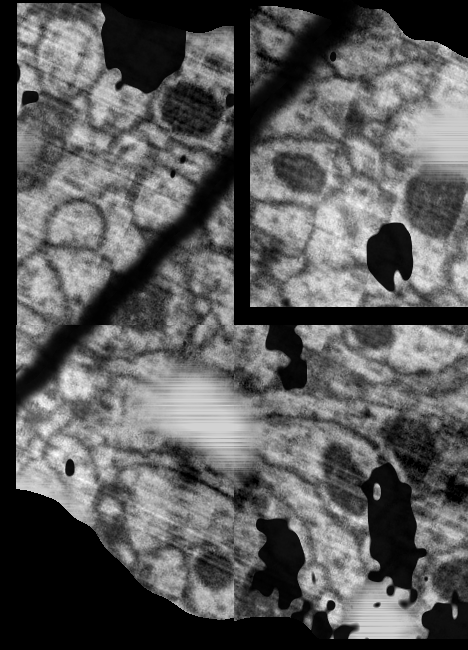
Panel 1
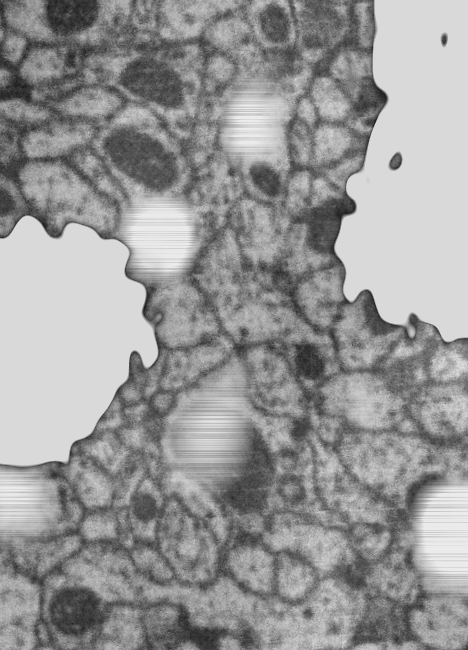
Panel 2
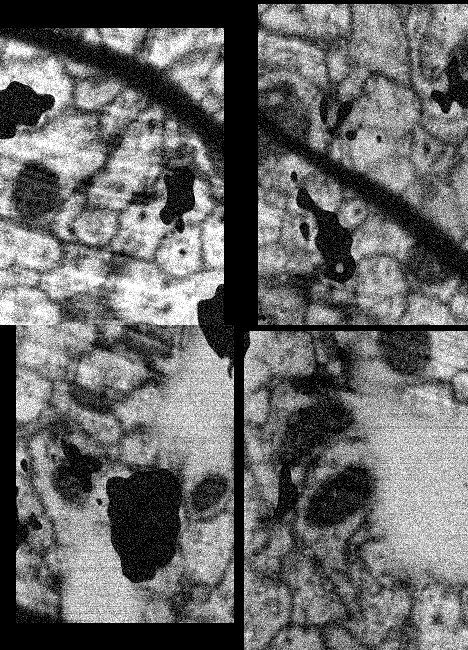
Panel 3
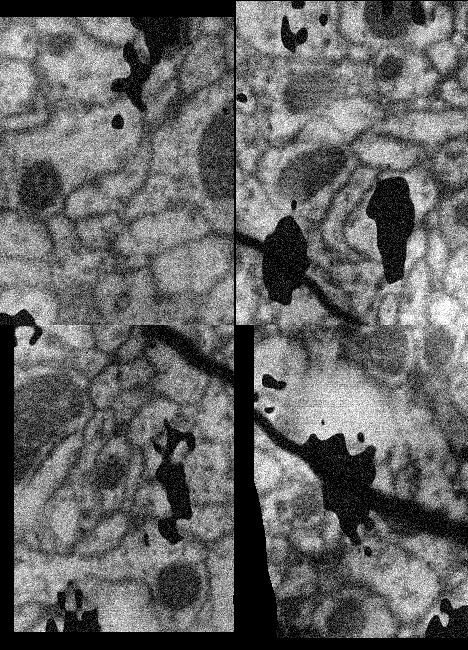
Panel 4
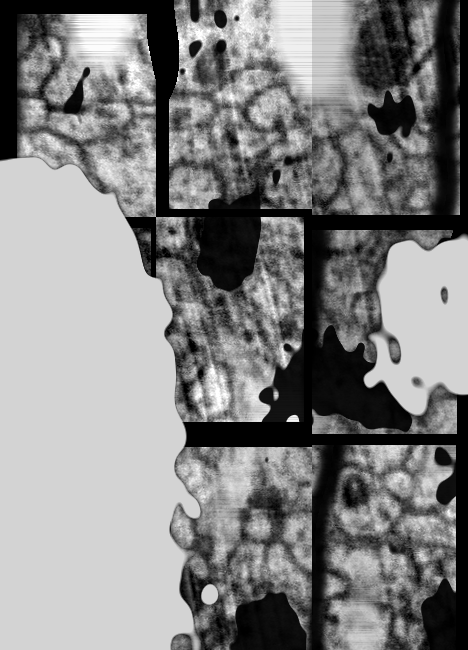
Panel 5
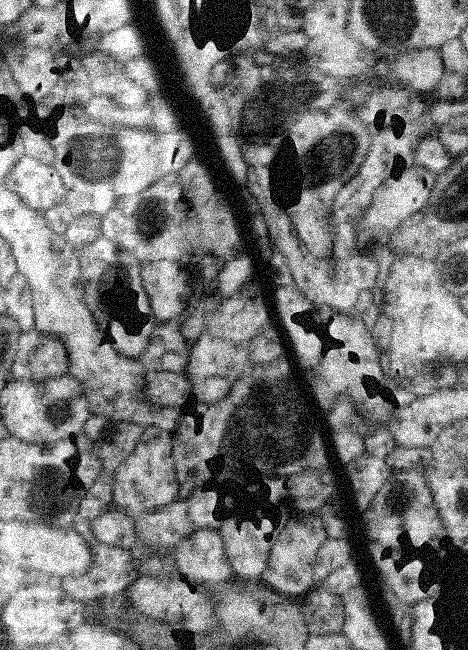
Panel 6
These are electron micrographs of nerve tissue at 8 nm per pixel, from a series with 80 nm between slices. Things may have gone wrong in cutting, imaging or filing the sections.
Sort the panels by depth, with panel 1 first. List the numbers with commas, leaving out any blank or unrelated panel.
1, 6, 3, 2, 4, 5

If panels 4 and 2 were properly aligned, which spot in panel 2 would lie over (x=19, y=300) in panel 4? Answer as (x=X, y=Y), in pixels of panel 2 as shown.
(x=450, y=613)

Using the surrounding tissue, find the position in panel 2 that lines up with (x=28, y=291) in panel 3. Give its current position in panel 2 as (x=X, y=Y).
(x=433, y=596)

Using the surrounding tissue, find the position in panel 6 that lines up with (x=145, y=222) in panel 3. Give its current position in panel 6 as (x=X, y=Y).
(x=160, y=532)

